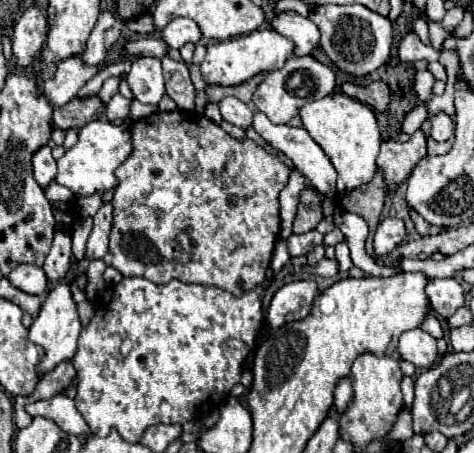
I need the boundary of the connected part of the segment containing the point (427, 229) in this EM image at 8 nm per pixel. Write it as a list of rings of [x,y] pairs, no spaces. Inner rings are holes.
[[[408,205],[408,213],[410,213],[410,219],[414,221],[414,227],[416,227],[416,231],[418,231],[420,235],[438,235],[440,231],[444,231],[444,227],[434,227],[434,225],[426,223],[410,205]]]

